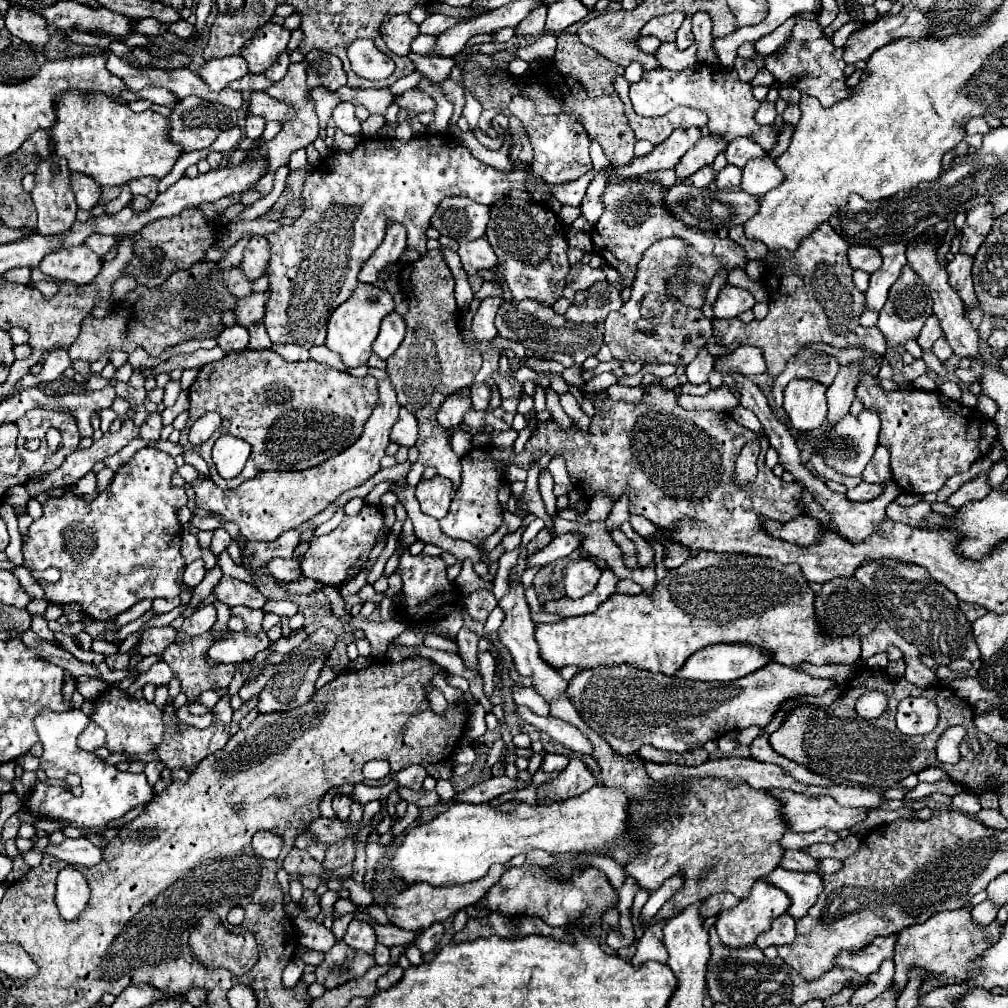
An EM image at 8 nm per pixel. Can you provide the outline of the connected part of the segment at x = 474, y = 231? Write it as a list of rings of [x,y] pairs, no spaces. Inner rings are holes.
[[[447,198],[435,210],[431,226],[437,228],[441,236],[449,236],[457,242],[473,242],[485,234],[489,212],[489,206],[483,206],[471,198]]]

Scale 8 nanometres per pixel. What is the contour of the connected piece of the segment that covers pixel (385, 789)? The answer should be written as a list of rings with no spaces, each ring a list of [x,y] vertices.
[[[394,780],[381,787],[369,787],[361,783],[355,784],[354,786],[354,791],[350,795],[351,799],[361,804],[379,799],[380,797],[388,797],[391,792],[398,788],[398,784]]]

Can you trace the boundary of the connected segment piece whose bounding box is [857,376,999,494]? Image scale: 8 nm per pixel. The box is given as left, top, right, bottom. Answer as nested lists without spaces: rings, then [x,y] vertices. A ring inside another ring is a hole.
[[[863,376],[857,388],[857,398],[863,400],[865,408],[875,408],[881,414],[881,434],[879,442],[891,450],[891,470],[893,480],[903,492],[927,494],[943,488],[947,478],[967,472],[971,464],[989,454],[991,446],[997,440],[997,426],[991,418],[981,416],[975,408],[967,408],[941,392],[923,392],[923,390],[883,390],[873,376]]]

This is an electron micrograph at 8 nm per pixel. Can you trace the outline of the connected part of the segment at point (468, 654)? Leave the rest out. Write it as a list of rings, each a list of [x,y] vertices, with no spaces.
[[[463,626],[461,630],[459,630],[459,634],[457,634],[457,644],[459,644],[459,654],[461,654],[461,658],[465,660],[465,664],[469,666],[469,668],[473,668],[473,670],[477,670],[477,640],[479,640],[479,636],[473,632],[473,630],[469,630],[467,626]]]

